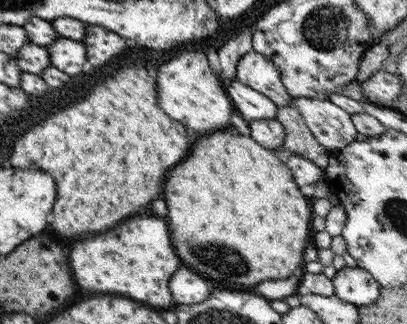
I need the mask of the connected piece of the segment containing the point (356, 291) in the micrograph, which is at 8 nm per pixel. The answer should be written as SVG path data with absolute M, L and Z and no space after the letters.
M345 265L330 278L334 295L353 306L367 306L379 298L380 286L362 268Z

